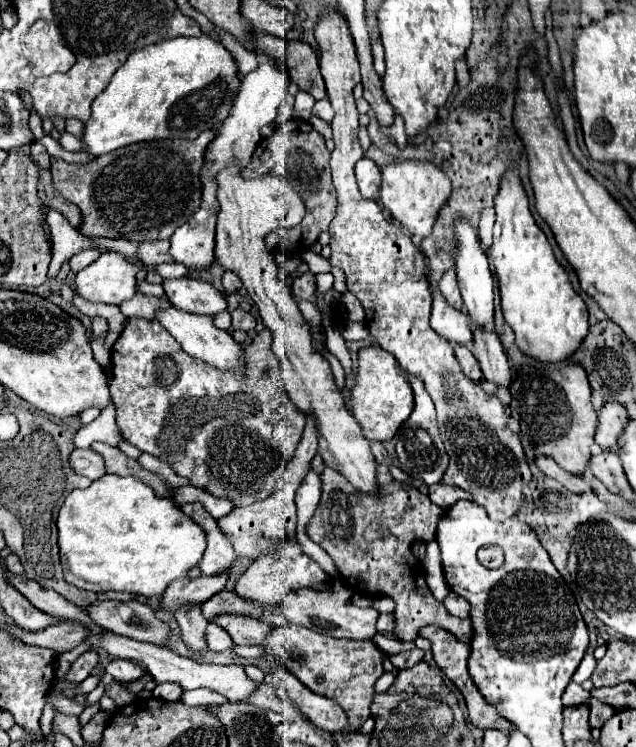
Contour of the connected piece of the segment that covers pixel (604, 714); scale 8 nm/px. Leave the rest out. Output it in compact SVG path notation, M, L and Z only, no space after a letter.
M590 698L590 726L600 728L616 710L596 698Z

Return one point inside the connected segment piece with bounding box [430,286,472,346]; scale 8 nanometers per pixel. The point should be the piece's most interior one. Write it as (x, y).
(448, 322)

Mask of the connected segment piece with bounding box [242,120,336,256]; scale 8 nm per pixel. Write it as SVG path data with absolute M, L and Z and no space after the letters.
M288 120L280 124L270 138L258 142L252 162L242 170L244 178L260 178L266 174L288 176L288 182L296 188L300 198L306 204L304 220L294 228L278 228L266 236L266 248L270 252L292 252L304 254L316 240L322 230L328 230L330 220L336 214L336 190L330 178L330 152L324 146L324 138L312 128L306 120Z

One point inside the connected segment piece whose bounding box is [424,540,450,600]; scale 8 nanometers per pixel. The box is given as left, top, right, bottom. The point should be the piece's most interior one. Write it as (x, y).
(434, 578)

